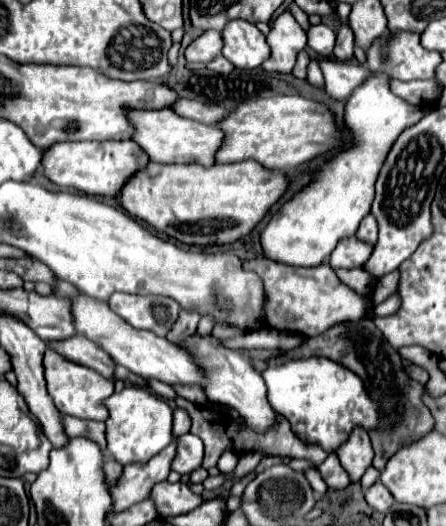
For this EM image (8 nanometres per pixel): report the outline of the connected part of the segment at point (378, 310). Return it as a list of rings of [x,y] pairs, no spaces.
[[[395,292],[391,294],[385,301],[374,308],[375,316],[385,317],[395,313],[401,305],[401,300]]]

